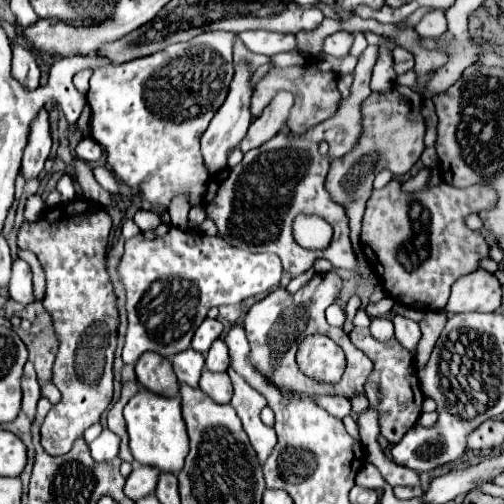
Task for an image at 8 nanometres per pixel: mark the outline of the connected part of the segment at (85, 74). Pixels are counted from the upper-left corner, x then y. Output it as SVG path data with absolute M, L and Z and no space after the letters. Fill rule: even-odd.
M83 69L79 71L75 77L73 77L73 83L75 87L81 91L81 93L87 93L89 90L89 80L91 78L91 69Z

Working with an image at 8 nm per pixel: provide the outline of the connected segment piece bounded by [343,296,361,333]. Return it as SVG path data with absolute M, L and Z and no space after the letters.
M352 296L345 307L346 320L345 325L343 325L343 329L345 329L347 333L353 329L353 325L351 325L351 319L354 319L359 307L361 307L360 298L358 296Z

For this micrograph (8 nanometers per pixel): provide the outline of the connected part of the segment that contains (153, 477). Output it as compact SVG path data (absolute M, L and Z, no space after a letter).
M135 465L131 475L125 481L125 495L133 501L149 495L157 485L157 475L159 475L159 471L155 467Z

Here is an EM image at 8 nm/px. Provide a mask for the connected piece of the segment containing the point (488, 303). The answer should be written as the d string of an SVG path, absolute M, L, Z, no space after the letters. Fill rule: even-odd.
M477 269L455 281L445 307L447 313L493 313L501 307L501 285L495 275Z

